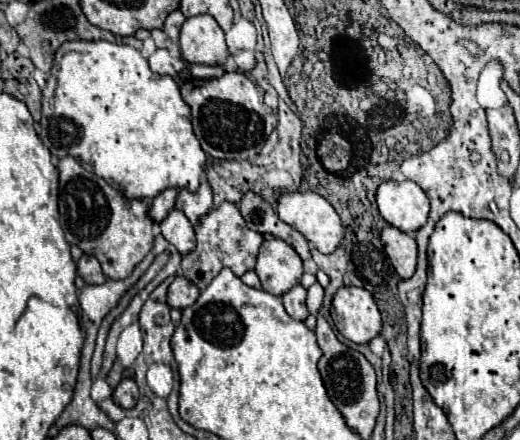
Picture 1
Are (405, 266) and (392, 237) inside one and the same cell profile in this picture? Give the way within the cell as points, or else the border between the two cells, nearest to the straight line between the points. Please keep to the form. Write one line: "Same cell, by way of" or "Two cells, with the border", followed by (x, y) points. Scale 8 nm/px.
Same cell, by way of (399, 252)

